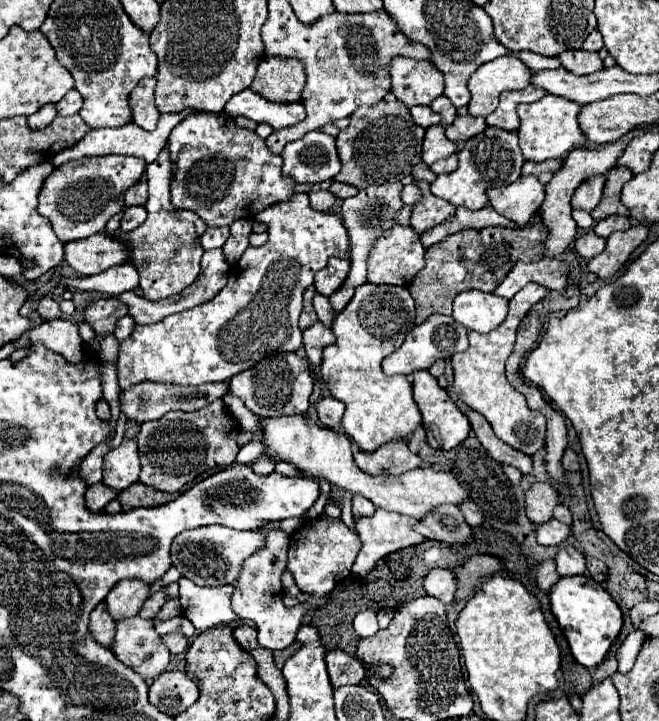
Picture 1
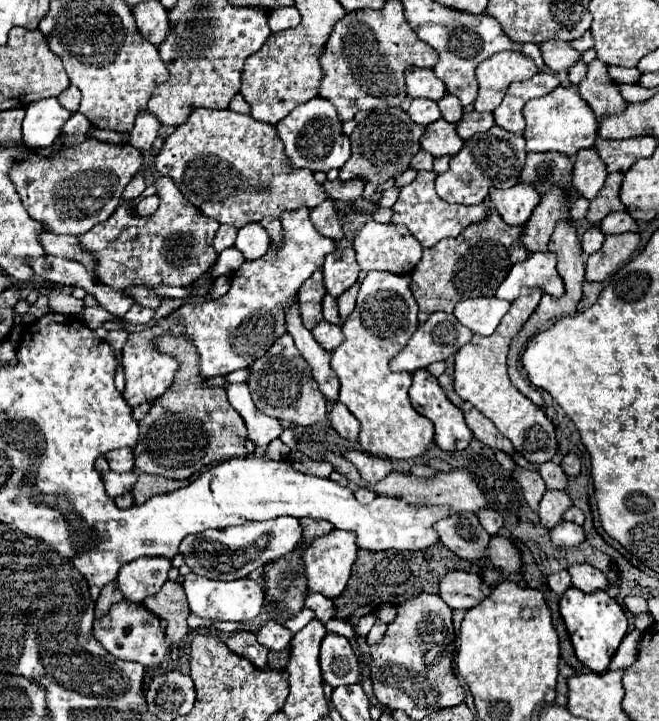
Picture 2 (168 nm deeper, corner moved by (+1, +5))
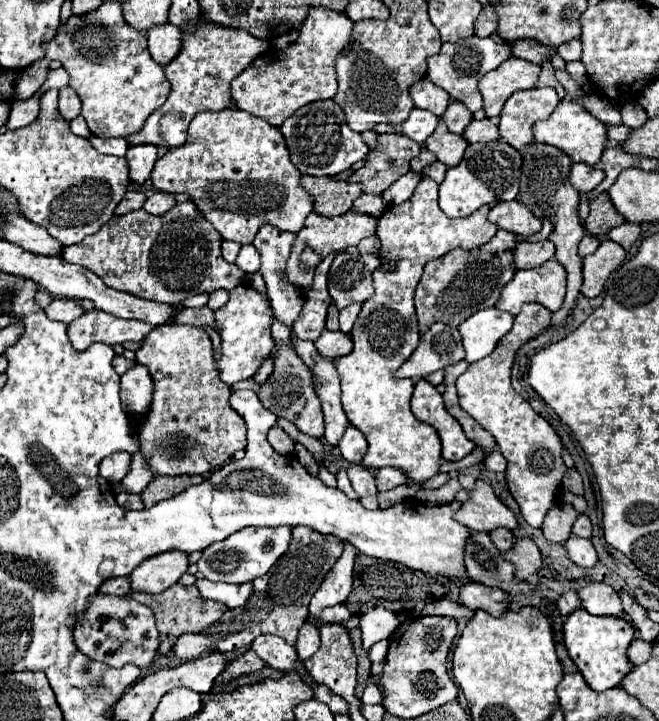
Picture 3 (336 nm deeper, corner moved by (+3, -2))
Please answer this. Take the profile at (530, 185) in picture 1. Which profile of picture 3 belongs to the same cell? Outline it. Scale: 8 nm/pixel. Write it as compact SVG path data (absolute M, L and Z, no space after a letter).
M520 200L496 202L490 208L488 220L498 228L520 236L532 236L542 228L542 220L536 218Z

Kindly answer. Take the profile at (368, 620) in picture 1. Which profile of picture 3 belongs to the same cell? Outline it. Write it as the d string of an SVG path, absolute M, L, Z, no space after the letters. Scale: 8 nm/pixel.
M367 684L361 702L363 704L377 704L382 702L382 694L377 684Z

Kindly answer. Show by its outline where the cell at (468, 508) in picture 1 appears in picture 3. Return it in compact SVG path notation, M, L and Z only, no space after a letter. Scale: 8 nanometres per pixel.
M496 528L490 532L490 540L494 542L494 546L500 550L500 552L506 552L508 548L512 548L514 544L514 534L512 530L508 528Z

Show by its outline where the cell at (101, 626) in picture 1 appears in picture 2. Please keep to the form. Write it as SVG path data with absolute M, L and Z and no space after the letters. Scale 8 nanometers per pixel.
M112 581L110 585L106 585L106 587L102 589L98 601L96 601L96 617L100 619L100 617L110 609L110 605L114 605L114 603L118 603L118 601L122 601L122 599L124 599L124 597L122 597L122 593L120 593L116 581Z

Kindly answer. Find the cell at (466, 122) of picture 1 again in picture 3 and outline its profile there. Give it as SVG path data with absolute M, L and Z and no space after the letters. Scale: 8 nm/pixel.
M472 120L468 124L468 128L462 134L468 142L488 142L488 140L496 140L498 138L498 124L496 120Z

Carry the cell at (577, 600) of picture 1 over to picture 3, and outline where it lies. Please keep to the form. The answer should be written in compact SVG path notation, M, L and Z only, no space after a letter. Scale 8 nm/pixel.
M584 608L574 610L566 622L564 622L564 644L582 672L588 686L596 692L614 688L620 684L622 676L626 676L632 670L632 664L626 658L626 648L630 646L634 638L634 628L624 618L614 616L592 616L590 612L584 612Z

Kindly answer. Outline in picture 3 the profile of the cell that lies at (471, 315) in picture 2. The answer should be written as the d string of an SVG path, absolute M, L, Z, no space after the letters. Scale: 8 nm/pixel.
M498 308L474 312L464 322L460 322L458 330L466 348L466 362L476 362L488 356L496 348L498 340L512 328L512 322L514 316Z

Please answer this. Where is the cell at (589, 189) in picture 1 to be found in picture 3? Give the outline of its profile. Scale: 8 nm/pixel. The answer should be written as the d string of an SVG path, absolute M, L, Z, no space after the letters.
M578 162L578 164L572 164L572 170L570 170L570 184L578 190L578 192L592 192L600 182L604 180L604 172L584 164L584 162Z

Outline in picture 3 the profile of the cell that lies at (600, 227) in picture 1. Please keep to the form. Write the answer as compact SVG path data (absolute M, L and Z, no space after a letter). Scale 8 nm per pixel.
M624 222L608 232L608 238L620 244L624 250L630 250L630 246L638 240L638 236L640 236L640 226L632 222Z

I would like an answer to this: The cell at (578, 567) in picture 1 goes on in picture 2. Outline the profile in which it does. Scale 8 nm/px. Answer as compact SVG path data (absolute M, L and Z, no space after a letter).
M574 565L568 569L572 575L572 585L584 593L594 593L594 591L606 591L610 587L610 581L606 579L606 575L592 567L592 565Z

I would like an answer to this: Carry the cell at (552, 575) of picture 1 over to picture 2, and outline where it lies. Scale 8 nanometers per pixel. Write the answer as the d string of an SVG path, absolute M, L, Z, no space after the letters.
M560 571L560 573L550 575L550 577L548 577L548 587L550 587L558 597L562 597L562 593L572 587L570 573L568 573L568 571Z

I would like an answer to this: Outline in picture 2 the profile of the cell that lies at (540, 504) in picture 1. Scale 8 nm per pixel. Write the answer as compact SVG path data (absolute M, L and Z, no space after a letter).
M546 491L538 509L542 525L554 529L570 507L572 507L572 499L564 491Z

